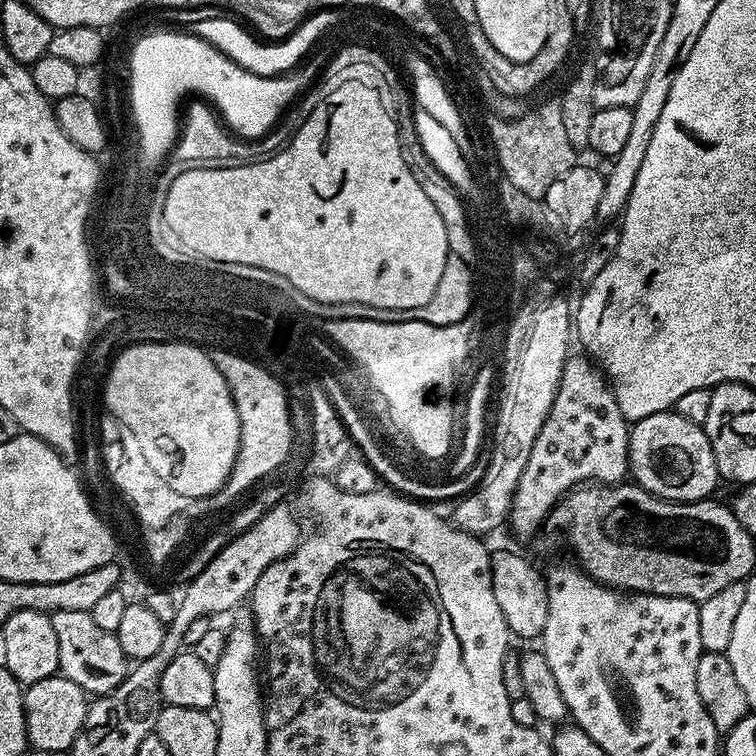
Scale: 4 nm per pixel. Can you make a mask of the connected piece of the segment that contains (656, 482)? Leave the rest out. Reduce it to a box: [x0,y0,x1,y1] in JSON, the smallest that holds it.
[628,410,718,502]

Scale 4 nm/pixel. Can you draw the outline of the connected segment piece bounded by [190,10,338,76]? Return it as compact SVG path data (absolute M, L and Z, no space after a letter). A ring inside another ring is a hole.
M321 10L311 18L305 20L291 36L279 42L265 42L263 39L253 35L243 23L237 22L235 19L232 19L233 21L223 20L220 17L223 15L220 14L213 16L216 16L213 20L194 21L192 28L190 28L191 35L197 36L199 40L204 40L207 44L212 45L213 48L217 48L222 55L228 57L235 64L239 64L240 67L245 68L248 72L255 72L257 76L283 74L297 67L305 59L303 56L312 48L312 36L314 38L322 37L321 28L329 27L329 21L338 18L335 11Z

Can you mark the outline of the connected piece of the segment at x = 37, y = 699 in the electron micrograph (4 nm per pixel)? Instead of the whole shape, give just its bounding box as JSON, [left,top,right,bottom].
[23,674,90,752]

